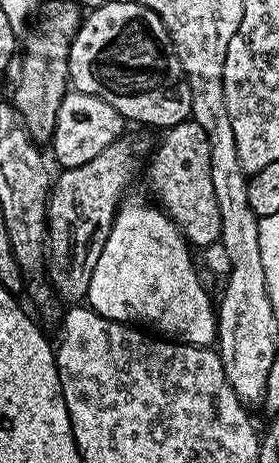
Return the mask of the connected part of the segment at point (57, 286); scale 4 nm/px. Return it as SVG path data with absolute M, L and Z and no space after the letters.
M137 128L134 130L137 131L134 132L133 138L131 136L132 133L126 132L122 134L121 137L116 138L110 146L103 148L103 152L99 152L99 156L95 156L95 160L87 160L87 164L79 164L70 170L62 169L60 171L61 175L59 175L58 178L56 175L56 177L52 179L49 201L45 204L45 220L47 223L47 281L49 285L53 287L56 297L61 300L66 298L66 300L69 301L69 304L80 303L82 299L88 295L89 285L91 284L91 272L95 272L95 264L99 264L99 252L103 252L103 244L107 244L107 236L111 232L113 220L117 215L117 207L121 205L123 199L126 197L127 191L125 191L125 185L128 184L133 176L133 172L140 166L140 164L142 167L143 162L140 162L137 158L143 157L142 159L144 159L146 155L154 149L155 138L153 142L152 136L149 135L152 133L150 133L148 129Z

